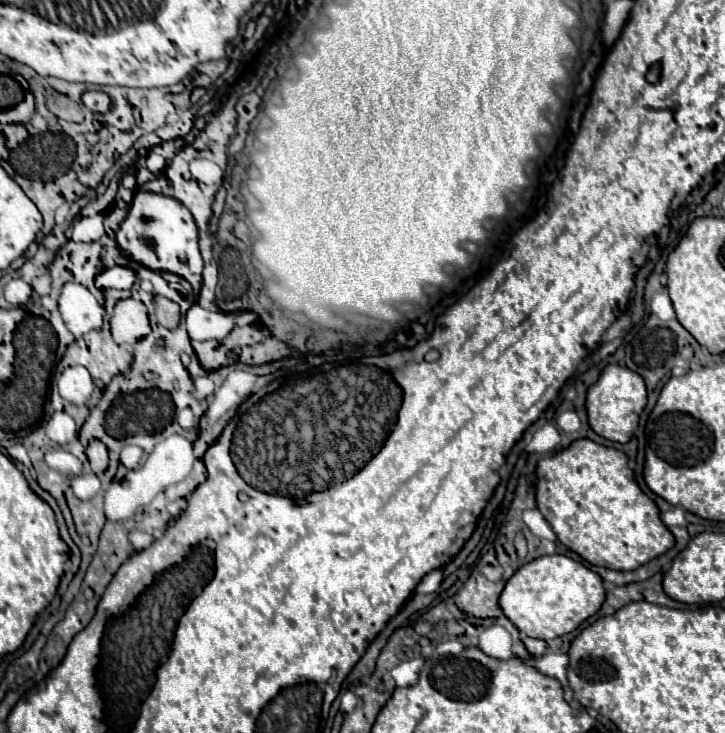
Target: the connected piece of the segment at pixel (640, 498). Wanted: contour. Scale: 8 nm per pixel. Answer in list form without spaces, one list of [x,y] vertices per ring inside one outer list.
[[[581,438],[571,442],[571,446],[565,450],[541,458],[537,462],[535,476],[537,508],[553,528],[557,540],[593,566],[605,566],[611,570],[635,570],[655,556],[661,556],[675,544],[673,534],[663,526],[659,518],[655,502],[637,486],[633,472],[627,468],[627,456],[621,450]]]

